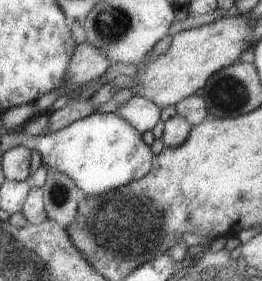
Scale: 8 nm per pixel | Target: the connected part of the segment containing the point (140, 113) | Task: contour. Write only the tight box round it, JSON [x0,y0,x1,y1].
[114,96,160,133]

